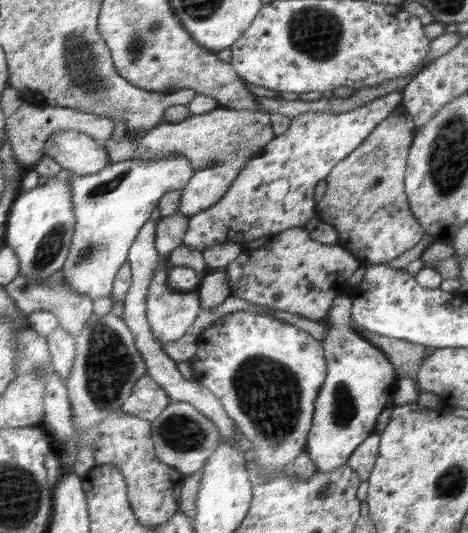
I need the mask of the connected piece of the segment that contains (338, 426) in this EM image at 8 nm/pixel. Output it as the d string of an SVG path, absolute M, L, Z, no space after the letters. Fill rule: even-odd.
M349 293L340 294L334 299L327 317L322 320L328 329L326 338L320 341L324 347L326 378L318 393L305 446L314 466L322 472L346 466L356 447L374 432L378 416L382 414L388 399L392 399L397 391L391 359L357 333L351 323L354 304Z

